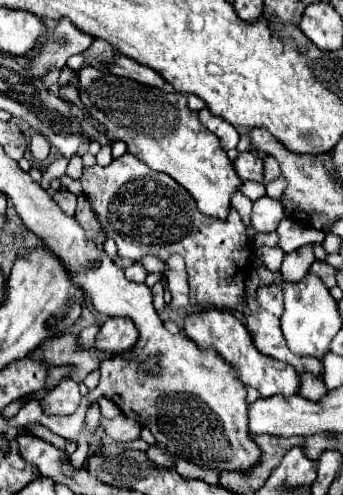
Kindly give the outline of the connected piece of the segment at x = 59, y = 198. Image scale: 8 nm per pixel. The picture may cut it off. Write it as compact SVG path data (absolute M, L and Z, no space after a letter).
M56 191L52 195L52 199L58 203L58 207L62 211L66 211L66 215L74 215L76 211L76 195L70 193L70 191Z

